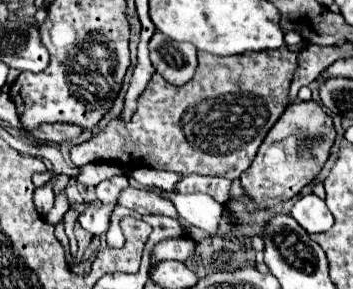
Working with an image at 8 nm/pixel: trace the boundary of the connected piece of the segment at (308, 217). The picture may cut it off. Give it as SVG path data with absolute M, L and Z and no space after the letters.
M313 193L299 197L299 201L291 207L291 217L307 233L323 233L323 231L329 231L333 227L331 211L327 209L325 201Z

